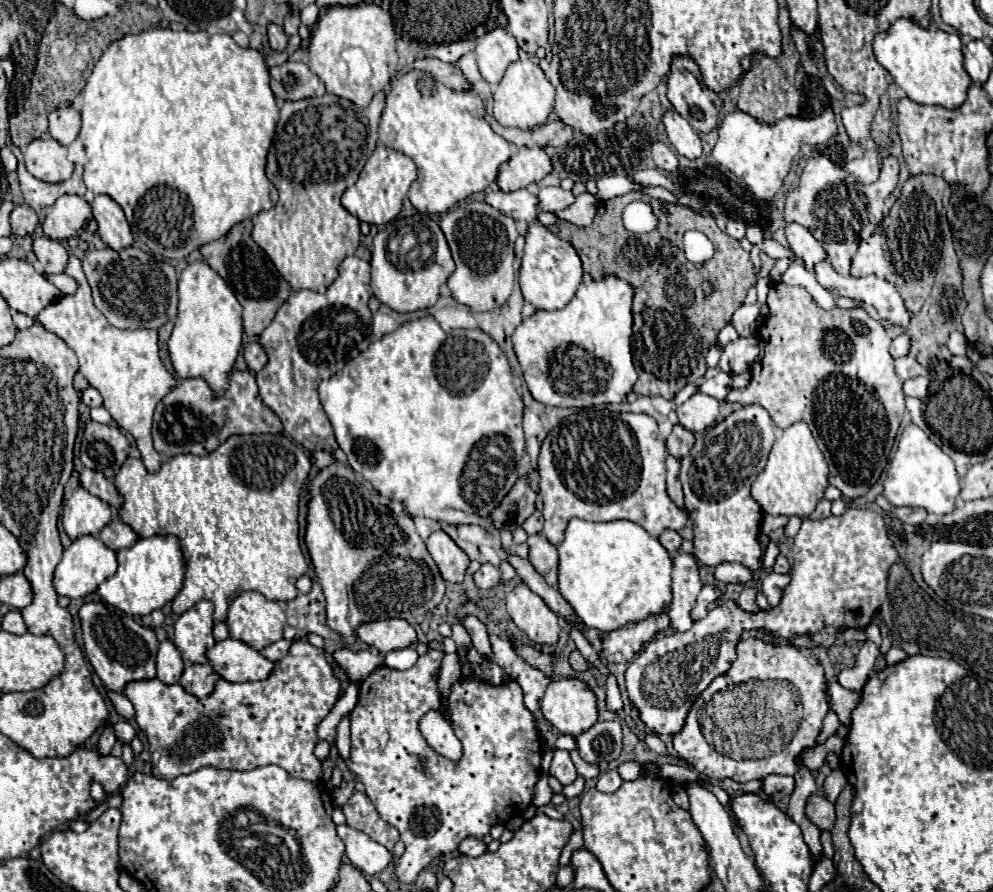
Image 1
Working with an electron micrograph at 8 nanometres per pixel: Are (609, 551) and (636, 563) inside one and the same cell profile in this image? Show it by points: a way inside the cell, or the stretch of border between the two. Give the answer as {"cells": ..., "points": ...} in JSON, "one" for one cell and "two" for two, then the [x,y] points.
{"cells":"one","points":[[624,553]]}

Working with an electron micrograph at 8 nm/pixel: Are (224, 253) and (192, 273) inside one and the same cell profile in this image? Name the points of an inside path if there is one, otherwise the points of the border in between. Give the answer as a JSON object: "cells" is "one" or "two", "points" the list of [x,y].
{"cells":"two","points":[[200,257],[227,282],[235,293],[239,304],[242,306],[244,332]]}

